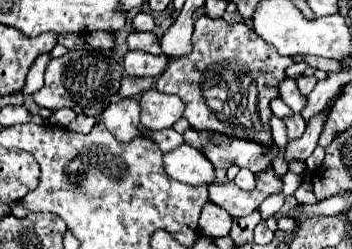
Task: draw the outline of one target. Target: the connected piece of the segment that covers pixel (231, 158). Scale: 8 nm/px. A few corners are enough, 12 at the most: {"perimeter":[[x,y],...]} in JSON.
{"perimeter":[[187,130],[185,144],[203,152],[215,168],[237,164],[255,174],[277,156],[263,158],[251,142],[211,130]]}

